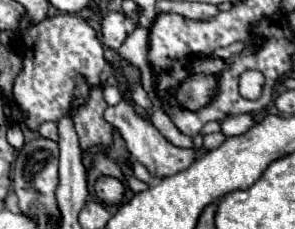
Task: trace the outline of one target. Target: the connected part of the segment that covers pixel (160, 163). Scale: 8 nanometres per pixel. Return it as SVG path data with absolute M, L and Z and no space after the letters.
M125 93L125 99L121 101L121 105L107 107L105 113L103 113L103 117L105 117L113 127L119 129L119 133L123 135L123 139L125 139L125 143L127 143L127 149L129 149L131 157L133 157L135 161L139 161L141 165L145 165L147 171L151 173L151 177L155 177L155 179L163 179L163 177L169 177L169 175L173 175L173 173L179 173L179 171L187 169L187 167L195 161L195 151L193 151L193 149L179 149L179 147L175 147L173 143L169 143L149 121L141 119L141 117L133 111L133 107L127 103L127 99L131 99L129 93Z

